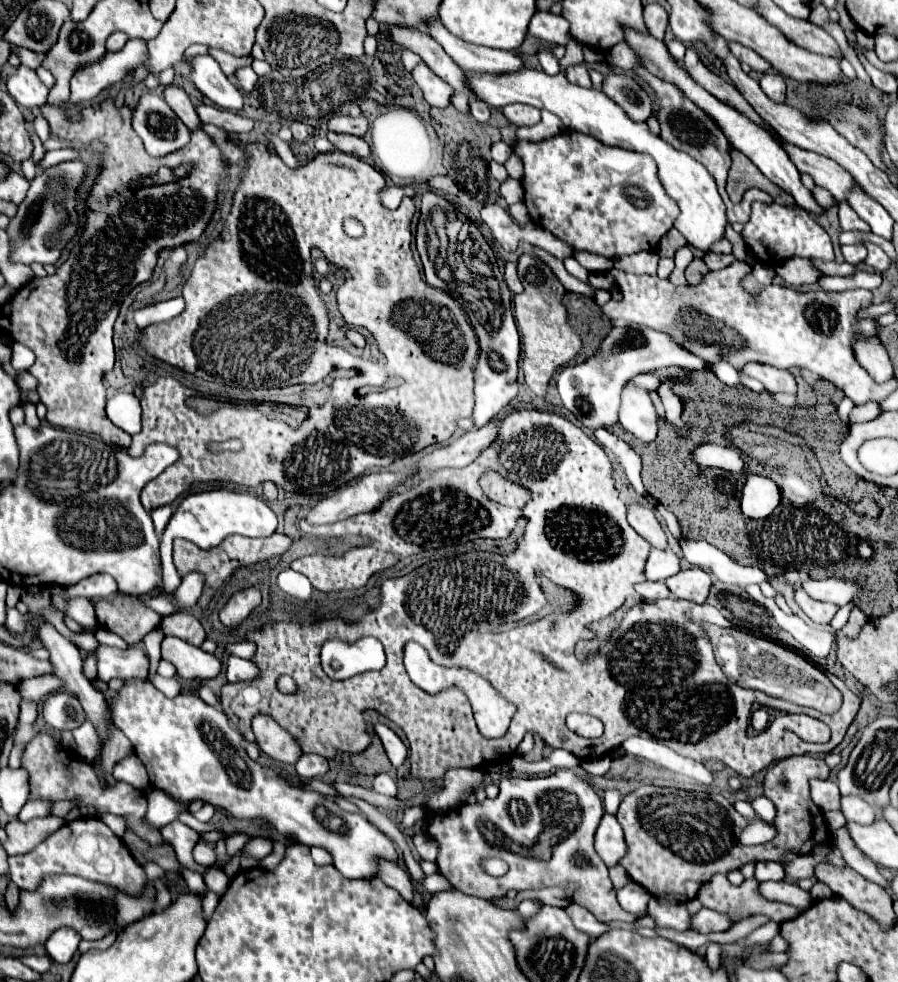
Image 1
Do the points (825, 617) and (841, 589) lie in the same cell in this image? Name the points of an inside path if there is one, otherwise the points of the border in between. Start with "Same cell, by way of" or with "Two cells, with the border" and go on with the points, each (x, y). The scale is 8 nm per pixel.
Two cells, with the border (802, 588), (809, 596), (811, 596), (811, 598), (813, 598), (813, 600), (836, 604), (839, 607)

